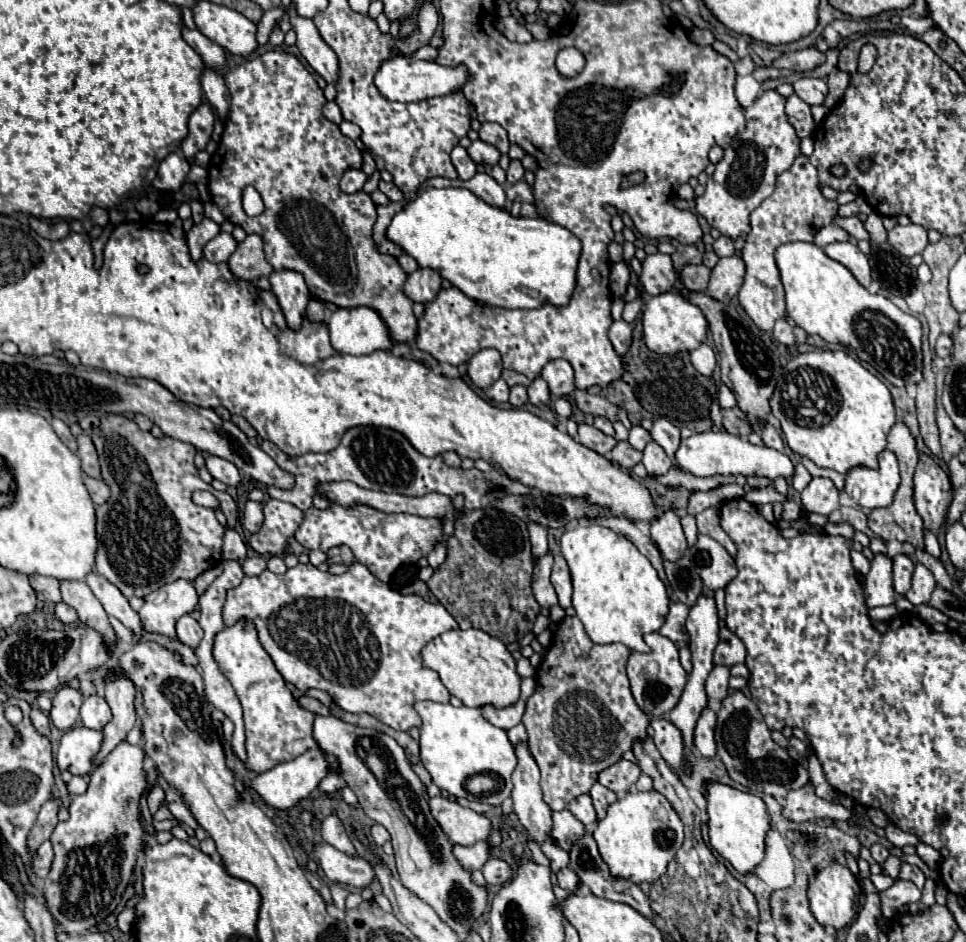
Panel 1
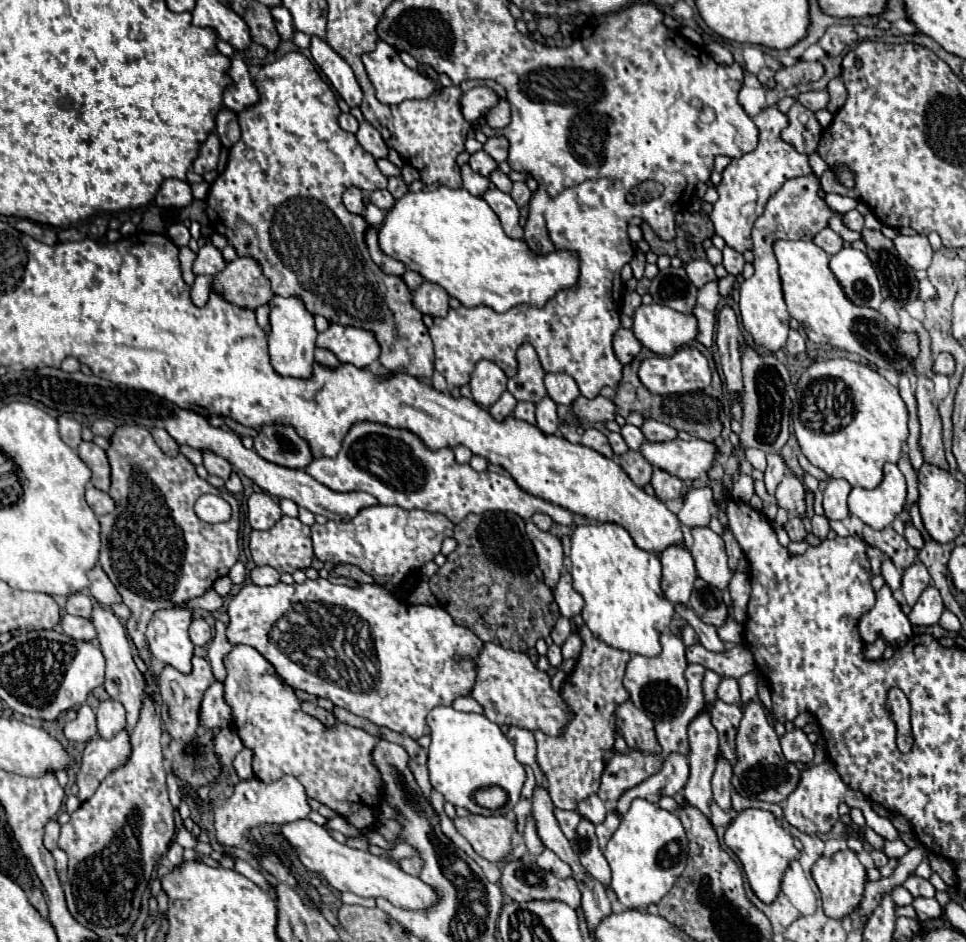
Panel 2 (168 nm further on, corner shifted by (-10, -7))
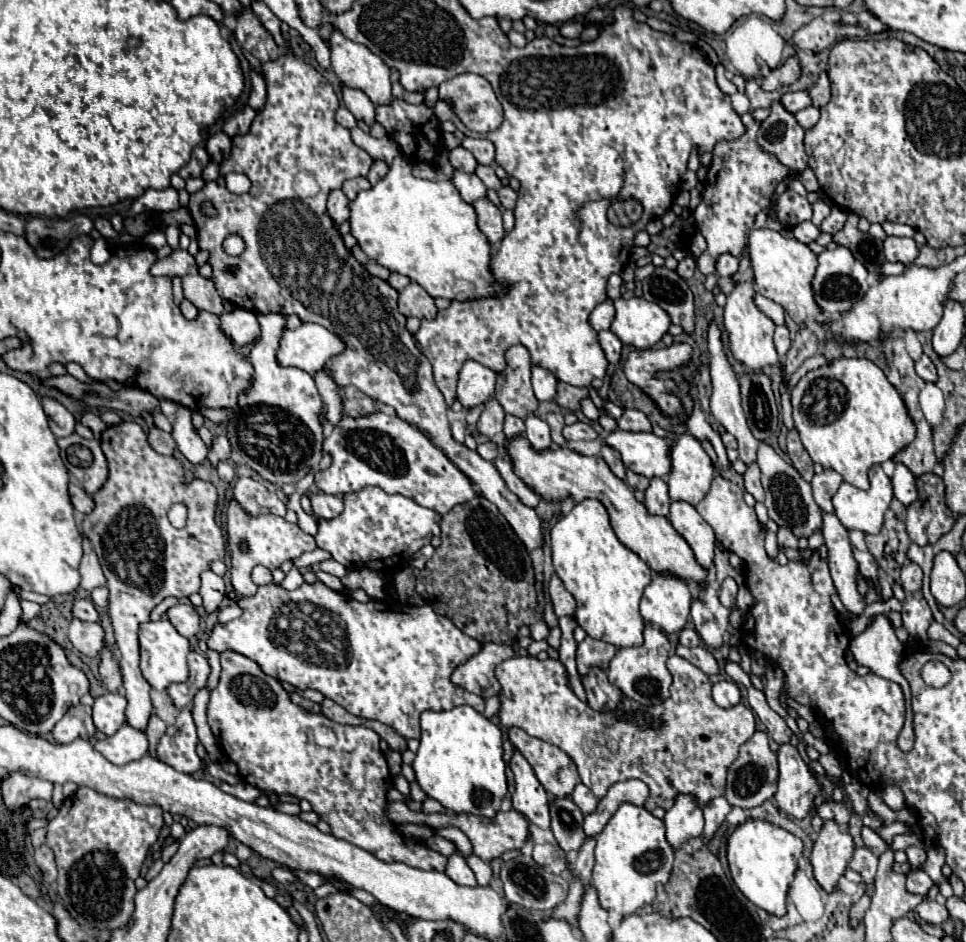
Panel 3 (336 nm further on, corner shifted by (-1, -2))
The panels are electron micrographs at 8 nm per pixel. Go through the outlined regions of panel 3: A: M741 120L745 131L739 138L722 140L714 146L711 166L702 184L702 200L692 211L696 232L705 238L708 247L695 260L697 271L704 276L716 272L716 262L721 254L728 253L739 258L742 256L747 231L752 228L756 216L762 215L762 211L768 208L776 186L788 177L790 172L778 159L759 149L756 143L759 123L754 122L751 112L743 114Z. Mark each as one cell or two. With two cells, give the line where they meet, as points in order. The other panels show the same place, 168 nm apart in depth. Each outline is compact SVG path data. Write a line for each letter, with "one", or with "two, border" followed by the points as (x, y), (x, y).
A: one

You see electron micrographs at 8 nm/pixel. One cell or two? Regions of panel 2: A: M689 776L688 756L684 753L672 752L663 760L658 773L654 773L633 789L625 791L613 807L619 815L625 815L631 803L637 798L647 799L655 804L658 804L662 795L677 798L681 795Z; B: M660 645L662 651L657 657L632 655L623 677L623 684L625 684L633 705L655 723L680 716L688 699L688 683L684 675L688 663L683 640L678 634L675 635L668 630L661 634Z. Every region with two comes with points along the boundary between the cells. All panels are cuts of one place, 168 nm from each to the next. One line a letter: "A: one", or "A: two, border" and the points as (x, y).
A: one
B: one

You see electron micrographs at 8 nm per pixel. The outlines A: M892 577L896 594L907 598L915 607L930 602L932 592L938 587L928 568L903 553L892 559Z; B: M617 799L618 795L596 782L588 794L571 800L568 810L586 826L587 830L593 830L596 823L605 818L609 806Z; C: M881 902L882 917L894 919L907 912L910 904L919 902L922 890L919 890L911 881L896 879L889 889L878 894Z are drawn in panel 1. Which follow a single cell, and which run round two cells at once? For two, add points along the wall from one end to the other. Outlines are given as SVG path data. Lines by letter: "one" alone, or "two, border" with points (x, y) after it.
A: two, border (916, 563), (912, 571), (910, 587), (904, 596)
B: two, border (588, 793), (594, 807), (598, 820)
C: one

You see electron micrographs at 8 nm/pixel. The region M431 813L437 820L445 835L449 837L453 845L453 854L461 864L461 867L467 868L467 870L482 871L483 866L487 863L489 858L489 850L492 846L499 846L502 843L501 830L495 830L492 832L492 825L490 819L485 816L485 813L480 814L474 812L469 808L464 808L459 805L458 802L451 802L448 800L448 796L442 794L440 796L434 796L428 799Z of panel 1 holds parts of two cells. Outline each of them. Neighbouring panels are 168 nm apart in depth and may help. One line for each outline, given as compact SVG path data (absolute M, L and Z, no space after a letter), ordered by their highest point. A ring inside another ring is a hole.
M445 794L431 797L428 802L435 820L454 845L474 846L491 835L492 825L485 813L480 814L458 802L451 802Z
M495 830L489 835L488 839L479 841L474 846L453 845L453 854L461 867L470 871L482 871L489 858L491 847L499 846L502 843L501 835L501 830Z

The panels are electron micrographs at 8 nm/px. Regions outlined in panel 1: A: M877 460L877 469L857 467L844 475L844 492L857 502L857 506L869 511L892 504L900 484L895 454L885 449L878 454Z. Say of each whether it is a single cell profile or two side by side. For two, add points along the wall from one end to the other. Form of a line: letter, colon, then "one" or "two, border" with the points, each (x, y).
A: one

